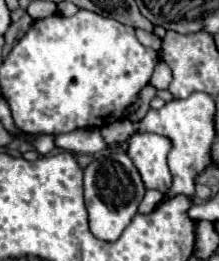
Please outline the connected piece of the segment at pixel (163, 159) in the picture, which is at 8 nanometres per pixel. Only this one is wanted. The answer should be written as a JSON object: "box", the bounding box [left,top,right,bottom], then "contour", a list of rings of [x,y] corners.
{"box":[127,133,171,193],"contour":[[[135,133],[129,139],[127,153],[139,169],[147,189],[165,193],[171,187],[171,173],[167,167],[167,155],[171,147],[171,141],[157,133]]]}

